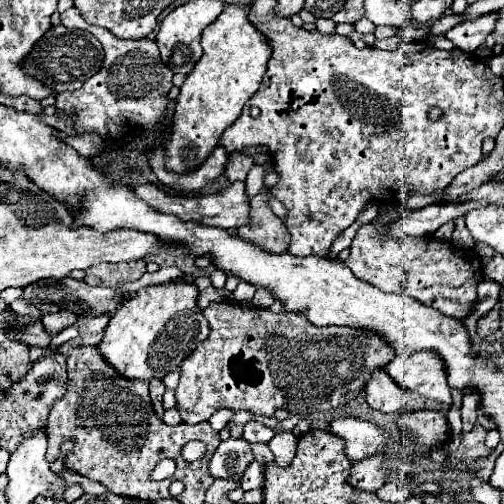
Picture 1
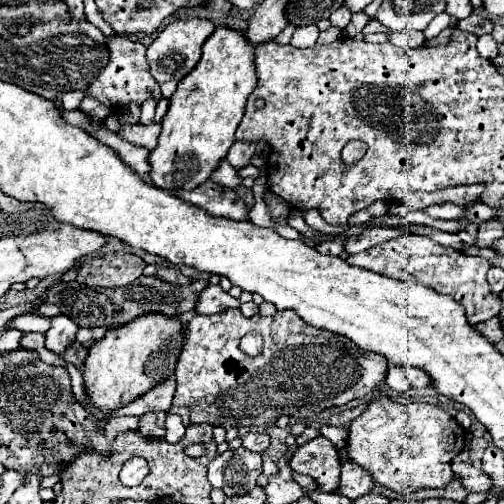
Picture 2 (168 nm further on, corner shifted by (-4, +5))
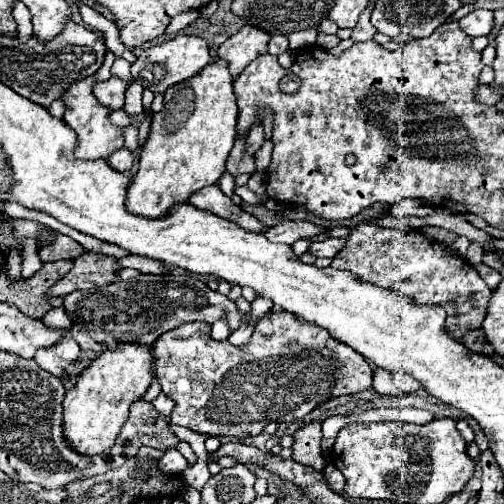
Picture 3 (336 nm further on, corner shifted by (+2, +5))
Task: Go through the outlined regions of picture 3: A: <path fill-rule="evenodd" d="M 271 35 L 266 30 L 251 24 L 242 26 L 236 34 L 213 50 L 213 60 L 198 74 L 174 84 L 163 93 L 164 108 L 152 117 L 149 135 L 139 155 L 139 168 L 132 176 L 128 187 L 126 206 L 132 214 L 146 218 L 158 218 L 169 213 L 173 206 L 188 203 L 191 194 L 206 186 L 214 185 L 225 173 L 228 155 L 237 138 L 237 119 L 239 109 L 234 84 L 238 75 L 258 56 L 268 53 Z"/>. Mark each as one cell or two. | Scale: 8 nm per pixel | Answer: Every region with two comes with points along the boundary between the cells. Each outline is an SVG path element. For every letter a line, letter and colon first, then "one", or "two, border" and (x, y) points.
A: two, border (213, 56), (221, 58), (226, 63), (229, 73), (235, 79)

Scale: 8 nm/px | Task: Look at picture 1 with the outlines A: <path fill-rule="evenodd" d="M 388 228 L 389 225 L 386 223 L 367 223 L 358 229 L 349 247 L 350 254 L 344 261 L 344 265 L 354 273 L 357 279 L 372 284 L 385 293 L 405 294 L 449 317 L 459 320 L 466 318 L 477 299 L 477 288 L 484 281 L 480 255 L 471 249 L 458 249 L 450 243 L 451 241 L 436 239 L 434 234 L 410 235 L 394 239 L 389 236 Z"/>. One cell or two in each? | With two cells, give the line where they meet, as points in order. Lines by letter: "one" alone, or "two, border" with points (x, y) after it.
A: one

